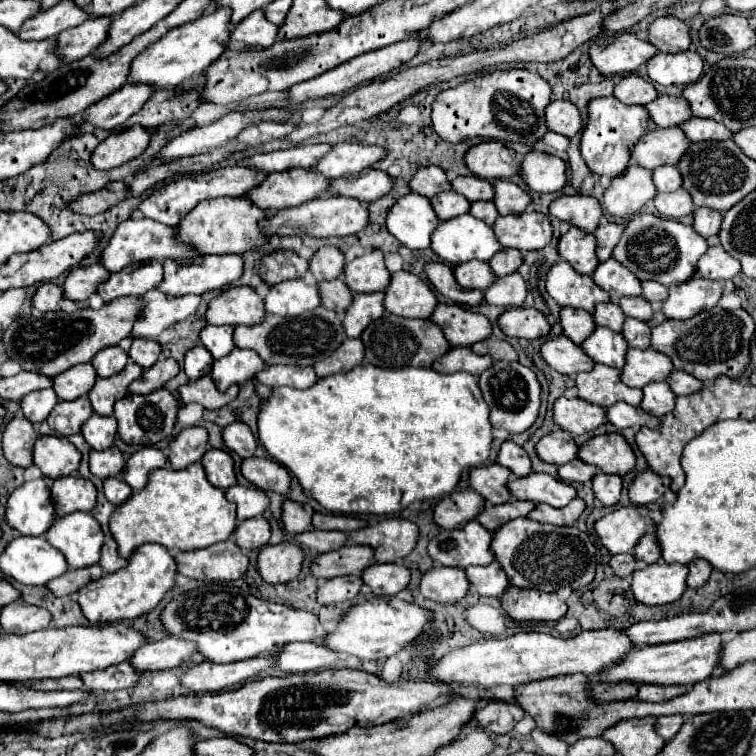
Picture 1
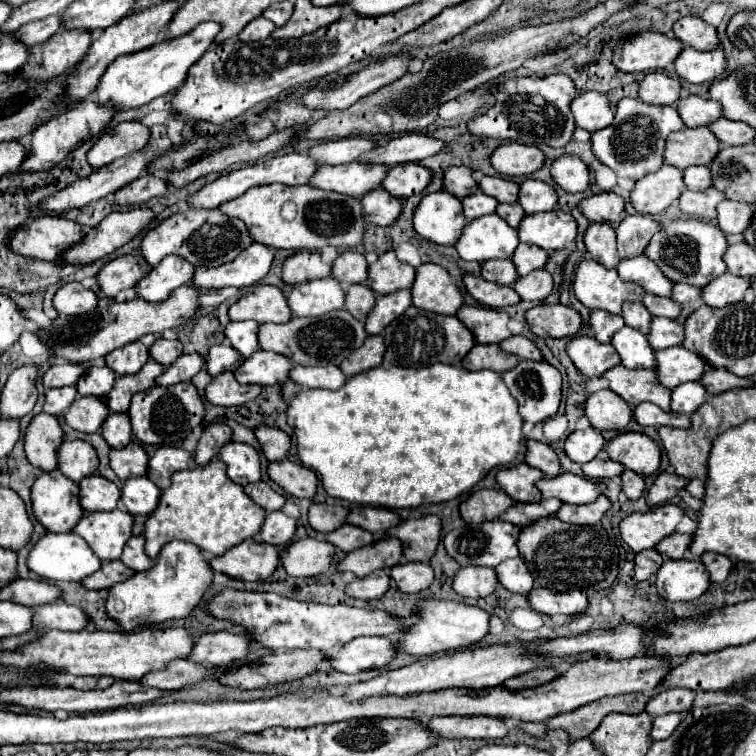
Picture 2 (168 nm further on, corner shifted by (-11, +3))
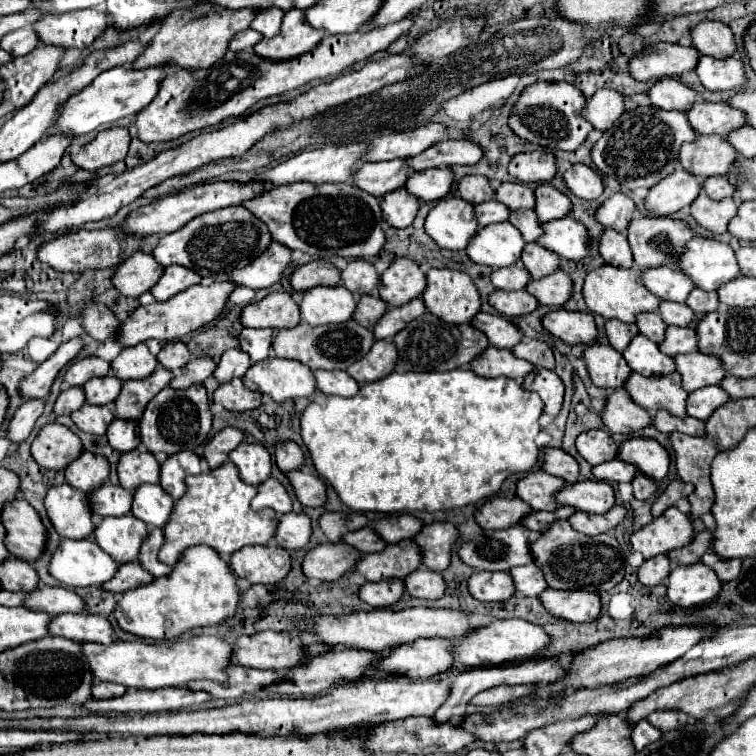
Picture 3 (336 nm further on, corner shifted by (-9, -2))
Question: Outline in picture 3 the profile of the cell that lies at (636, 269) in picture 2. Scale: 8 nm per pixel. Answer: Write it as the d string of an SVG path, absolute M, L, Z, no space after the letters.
M675 267L647 269L641 277L641 283L657 297L675 303L685 303L693 291L693 281L689 281L689 277L685 277L685 273Z

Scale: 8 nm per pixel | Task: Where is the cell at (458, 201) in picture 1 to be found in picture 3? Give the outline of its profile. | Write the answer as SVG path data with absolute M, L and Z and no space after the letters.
M487 201L487 203L479 203L477 207L477 221L481 227L491 225L491 223L499 223L499 221L507 221L511 209L501 205L499 201Z

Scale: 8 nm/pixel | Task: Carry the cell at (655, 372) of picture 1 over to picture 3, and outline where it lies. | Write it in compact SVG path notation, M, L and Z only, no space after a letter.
M689 353L689 355L677 355L675 357L677 371L683 377L683 389L685 391L697 391L707 385L719 385L727 371L723 369L723 361L715 355L705 353Z

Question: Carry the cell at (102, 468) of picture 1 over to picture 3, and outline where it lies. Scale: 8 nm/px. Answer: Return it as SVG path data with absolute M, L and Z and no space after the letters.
M143 445L121 455L117 465L117 475L121 487L133 491L143 483L159 483L159 463L153 453L149 453Z

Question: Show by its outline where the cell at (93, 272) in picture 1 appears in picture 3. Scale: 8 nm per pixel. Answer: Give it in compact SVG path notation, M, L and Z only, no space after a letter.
M137 251L133 257L125 259L117 267L113 275L113 285L125 297L139 297L159 281L163 271L165 267L151 253Z

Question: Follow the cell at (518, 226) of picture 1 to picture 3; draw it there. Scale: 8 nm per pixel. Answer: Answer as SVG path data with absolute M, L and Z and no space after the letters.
M573 217L549 221L543 225L545 235L539 239L539 245L555 251L563 259L581 261L587 255L589 233L587 227Z

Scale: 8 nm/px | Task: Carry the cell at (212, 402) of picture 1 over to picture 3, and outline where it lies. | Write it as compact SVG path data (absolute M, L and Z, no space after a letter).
M233 379L215 391L213 401L221 403L227 411L249 411L261 405L261 393L245 389L241 379Z

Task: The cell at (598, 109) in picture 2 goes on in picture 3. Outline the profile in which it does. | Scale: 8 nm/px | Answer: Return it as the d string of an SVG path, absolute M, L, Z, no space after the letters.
M599 89L585 105L583 115L587 121L593 123L595 129L599 131L607 131L613 121L617 121L623 111L625 111L625 101L623 101L623 93L615 91L615 89Z

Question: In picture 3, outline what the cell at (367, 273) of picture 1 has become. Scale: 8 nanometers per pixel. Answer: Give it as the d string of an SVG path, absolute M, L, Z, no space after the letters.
M397 259L381 275L379 297L389 307L399 307L415 297L421 297L425 285L427 285L425 273L413 259Z

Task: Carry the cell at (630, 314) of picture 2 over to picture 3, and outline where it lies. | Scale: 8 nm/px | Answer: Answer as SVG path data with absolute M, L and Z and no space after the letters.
M653 311L653 313L639 313L637 315L637 327L653 343L659 343L661 339L665 339L667 323L661 319L661 315L657 311Z

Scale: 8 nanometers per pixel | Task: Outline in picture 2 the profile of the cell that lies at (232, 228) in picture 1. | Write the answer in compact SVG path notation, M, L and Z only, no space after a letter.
M271 184L249 188L243 196L223 202L219 210L225 216L243 220L247 224L251 240L267 248L319 250L323 246L357 246L361 244L361 234L365 232L359 198L325 192L311 186Z

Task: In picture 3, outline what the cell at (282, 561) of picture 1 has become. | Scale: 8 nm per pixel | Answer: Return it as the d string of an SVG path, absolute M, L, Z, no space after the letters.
M321 543L305 555L303 573L311 579L335 581L349 573L359 559L361 553L345 543Z

